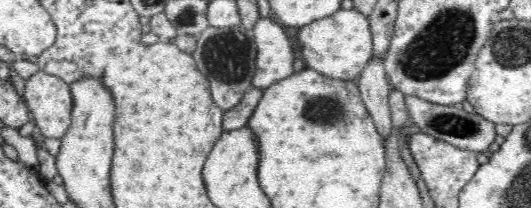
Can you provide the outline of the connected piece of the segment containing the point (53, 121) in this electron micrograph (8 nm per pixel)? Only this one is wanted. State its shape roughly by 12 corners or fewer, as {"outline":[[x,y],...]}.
{"outline":[[37,71],[23,98],[39,134],[62,139],[71,124],[70,85]]}

